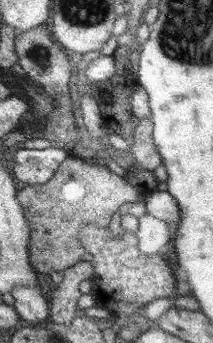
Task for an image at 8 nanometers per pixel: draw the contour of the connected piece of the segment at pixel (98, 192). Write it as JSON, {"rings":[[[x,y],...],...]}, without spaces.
{"rings":[[[73,154],[62,163],[48,183],[32,188],[26,186],[21,190],[18,201],[31,227],[30,261],[35,271],[42,275],[52,271],[64,273],[87,260],[87,251],[81,239],[82,227],[98,225],[106,229],[112,224],[114,213],[124,203],[142,201],[146,204],[146,198],[142,198],[140,190],[126,182],[122,176],[116,175],[104,165],[92,166]]]}

